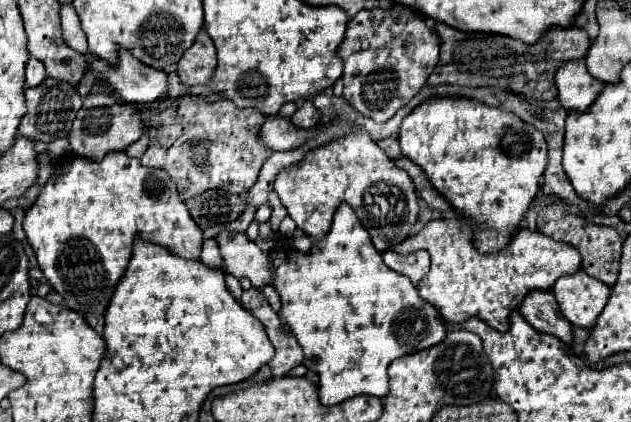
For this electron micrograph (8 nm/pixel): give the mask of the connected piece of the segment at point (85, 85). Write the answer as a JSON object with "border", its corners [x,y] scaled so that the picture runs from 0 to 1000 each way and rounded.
{"border":[[[138,166],[122,206],[124,220],[133,232],[133,251],[127,256],[127,270],[120,270],[120,284],[111,308],[111,346],[124,370],[136,370],[146,379],[158,379],[174,355],[197,355],[203,341],[216,336],[225,322],[222,280],[212,251],[190,242],[187,232],[168,232],[168,227],[141,225],[144,206],[157,190],[144,166]]]}

